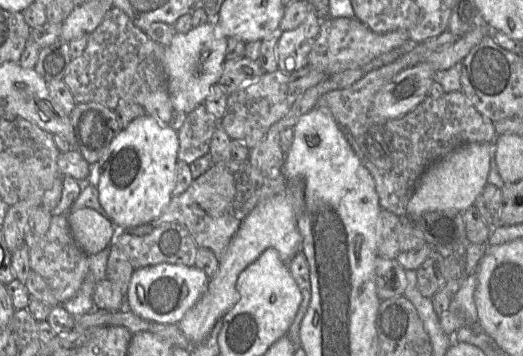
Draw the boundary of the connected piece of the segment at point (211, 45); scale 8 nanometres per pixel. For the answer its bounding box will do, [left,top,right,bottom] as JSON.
[163,19,228,114]

